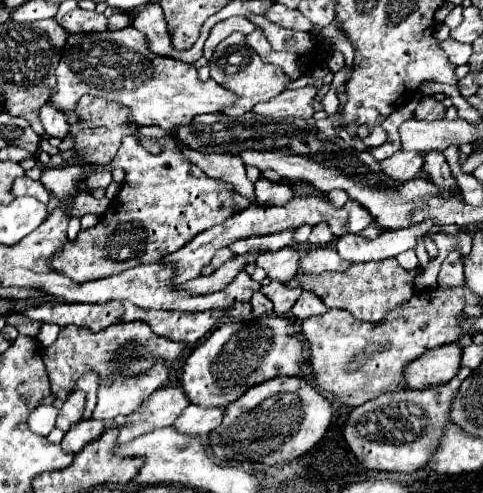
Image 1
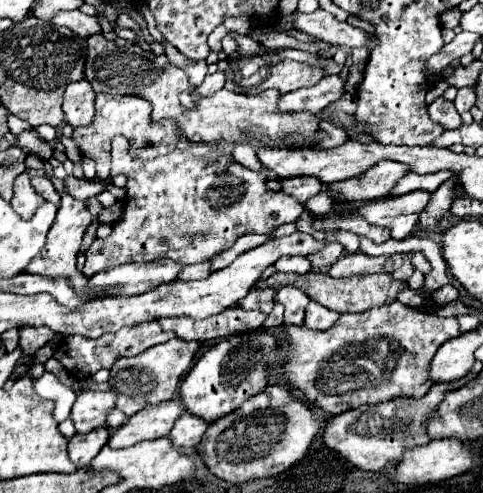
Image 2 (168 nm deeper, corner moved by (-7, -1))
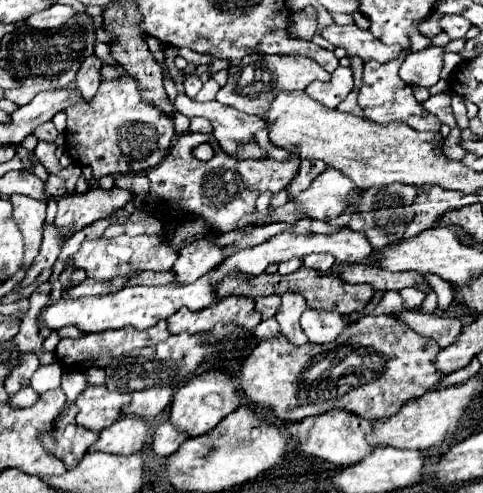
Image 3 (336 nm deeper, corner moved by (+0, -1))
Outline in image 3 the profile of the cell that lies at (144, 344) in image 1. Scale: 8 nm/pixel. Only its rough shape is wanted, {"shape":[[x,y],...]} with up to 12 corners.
{"shape":[[166,320],[150,330],[64,338],[56,362],[66,370],[106,368],[112,358],[166,340]]}

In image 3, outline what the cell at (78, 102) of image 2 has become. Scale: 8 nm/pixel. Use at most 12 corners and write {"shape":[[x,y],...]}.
{"shape":[[100,58],[84,60],[74,88],[92,100],[100,86]]}

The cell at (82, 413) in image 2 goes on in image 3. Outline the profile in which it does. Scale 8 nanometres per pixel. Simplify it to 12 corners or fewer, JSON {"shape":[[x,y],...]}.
{"shape":[[88,386],[76,424],[100,432],[120,416],[128,394]]}

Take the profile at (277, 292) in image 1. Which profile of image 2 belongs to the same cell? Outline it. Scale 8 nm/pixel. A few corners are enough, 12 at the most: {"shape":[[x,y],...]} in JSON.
{"shape":[[293,286],[277,290],[285,324],[303,326],[309,296]]}

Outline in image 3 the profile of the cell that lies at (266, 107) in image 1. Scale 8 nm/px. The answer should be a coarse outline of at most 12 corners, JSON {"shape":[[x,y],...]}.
{"shape":[[338,66],[330,82],[312,82],[304,92],[336,108],[352,90],[352,70]]}

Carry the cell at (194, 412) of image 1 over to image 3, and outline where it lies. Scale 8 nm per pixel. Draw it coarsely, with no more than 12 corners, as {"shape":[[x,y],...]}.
{"shape":[[164,422],[154,432],[152,448],[160,456],[172,456],[186,432]]}

